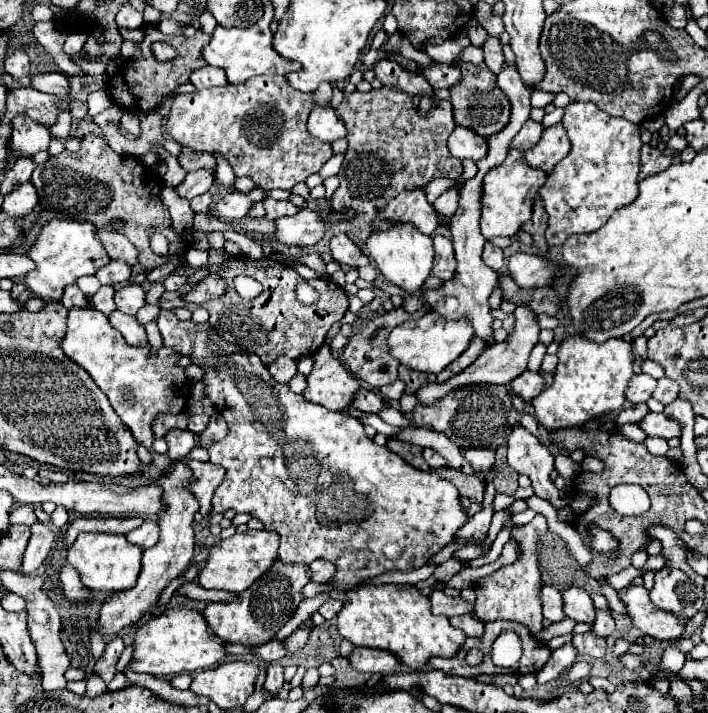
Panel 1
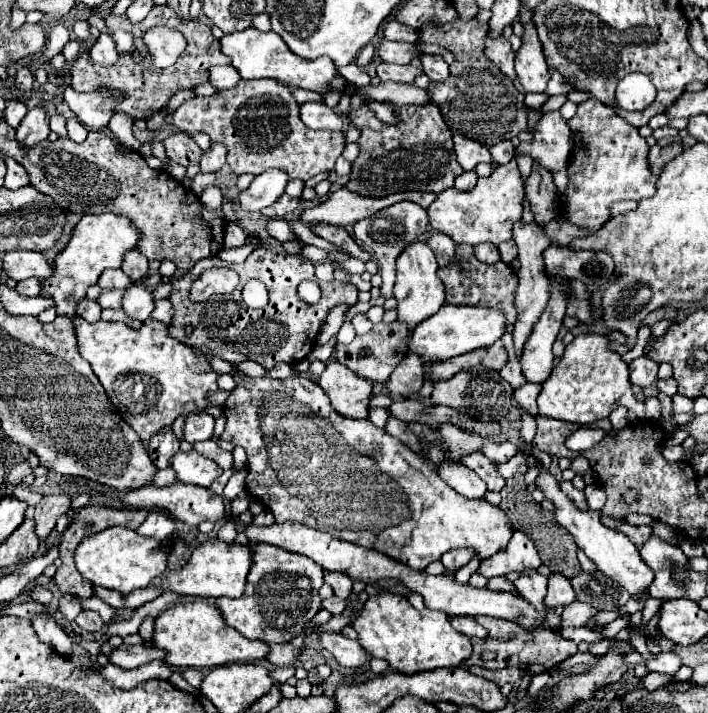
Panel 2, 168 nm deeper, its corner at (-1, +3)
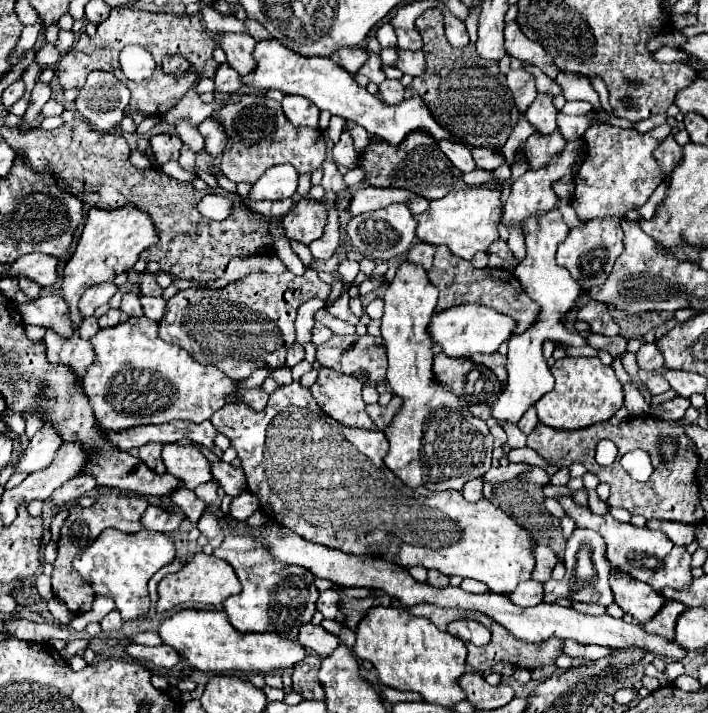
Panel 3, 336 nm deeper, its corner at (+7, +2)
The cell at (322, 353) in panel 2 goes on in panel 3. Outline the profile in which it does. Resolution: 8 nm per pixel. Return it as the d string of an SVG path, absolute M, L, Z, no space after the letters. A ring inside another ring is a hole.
M320 322L314 324L314 330L312 330L312 344L314 344L316 348L322 346L322 342L326 342L330 336L332 336L330 328L326 328L326 326L320 324Z

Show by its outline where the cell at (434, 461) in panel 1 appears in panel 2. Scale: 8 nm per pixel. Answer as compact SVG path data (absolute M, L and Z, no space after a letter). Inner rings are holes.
M454 465L454 467L436 467L440 477L460 495L468 499L482 499L486 493L486 483L468 467Z

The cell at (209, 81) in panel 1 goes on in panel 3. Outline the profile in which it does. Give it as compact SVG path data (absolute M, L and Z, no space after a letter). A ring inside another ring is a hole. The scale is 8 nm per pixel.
M222 64L216 74L214 74L214 90L216 92L238 92L240 90L240 80L238 80L238 72L234 72L234 68L230 68L228 64Z

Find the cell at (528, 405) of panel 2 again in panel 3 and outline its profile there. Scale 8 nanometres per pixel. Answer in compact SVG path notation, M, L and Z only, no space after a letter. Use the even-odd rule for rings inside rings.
M530 406L530 408L526 410L526 416L522 416L522 420L518 422L518 428L520 428L524 434L530 434L530 432L534 430L536 422L538 422L538 418L536 418L536 408Z

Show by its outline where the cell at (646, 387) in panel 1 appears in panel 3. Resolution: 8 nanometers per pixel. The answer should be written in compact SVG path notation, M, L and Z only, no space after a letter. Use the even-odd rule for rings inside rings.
M644 344L636 352L636 362L646 372L658 372L664 364L664 358L662 358L660 350L656 348L656 344Z

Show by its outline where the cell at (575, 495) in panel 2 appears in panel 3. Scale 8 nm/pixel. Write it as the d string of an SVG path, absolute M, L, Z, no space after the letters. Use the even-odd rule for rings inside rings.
M560 496L558 502L566 510L566 514L576 522L576 526L590 528L604 538L606 556L610 558L610 564L614 568L624 570L632 578L650 584L656 592L662 592L664 588L682 590L682 588L690 586L690 582L692 582L690 554L686 552L686 548L676 546L664 532L654 532L648 528L636 528L632 524L624 524L624 522L614 520L610 514L596 516L590 512L588 506L580 506L572 496Z

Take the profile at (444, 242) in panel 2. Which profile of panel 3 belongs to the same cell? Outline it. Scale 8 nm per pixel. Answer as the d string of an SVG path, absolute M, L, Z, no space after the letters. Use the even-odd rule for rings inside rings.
M416 240L414 246L410 248L408 252L408 260L410 262L416 262L416 264L422 264L426 270L432 266L432 260L434 260L434 252L436 252L436 246L432 244L422 244L422 240Z

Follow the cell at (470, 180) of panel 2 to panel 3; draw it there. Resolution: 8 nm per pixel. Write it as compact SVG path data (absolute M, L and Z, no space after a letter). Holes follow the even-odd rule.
M472 170L468 174L462 174L462 180L468 184L468 186L474 186L474 184L482 184L482 182L490 182L492 180L492 174L488 170Z

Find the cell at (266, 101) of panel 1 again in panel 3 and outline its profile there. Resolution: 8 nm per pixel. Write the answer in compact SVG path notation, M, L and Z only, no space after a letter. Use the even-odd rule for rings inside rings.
M218 94L216 100L224 104L210 118L218 120L228 136L222 156L222 172L232 182L254 184L264 170L276 164L292 164L298 174L310 174L322 166L328 138L320 130L296 128L290 124L278 100L272 100L266 94Z

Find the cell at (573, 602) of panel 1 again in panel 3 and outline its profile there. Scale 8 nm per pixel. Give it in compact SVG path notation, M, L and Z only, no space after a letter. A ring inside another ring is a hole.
M528 580L528 582L522 582L512 594L508 594L508 598L518 604L518 606L534 606L534 604L540 604L544 602L544 584L542 582L536 582L536 580Z

